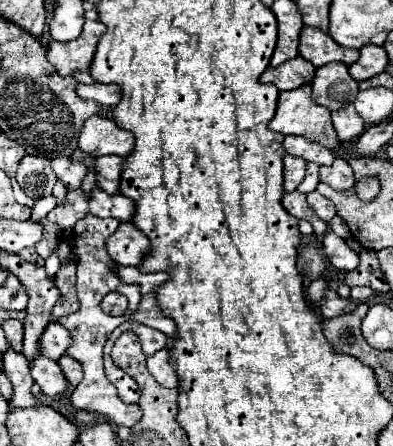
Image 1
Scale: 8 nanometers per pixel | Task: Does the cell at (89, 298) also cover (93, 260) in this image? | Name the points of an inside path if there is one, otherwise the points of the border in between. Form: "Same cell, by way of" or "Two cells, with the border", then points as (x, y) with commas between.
Same cell, by way of (86, 280)

